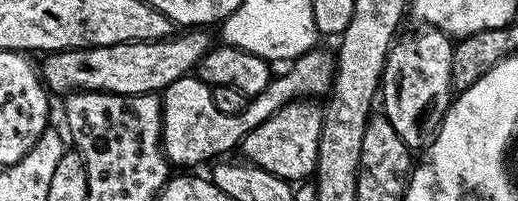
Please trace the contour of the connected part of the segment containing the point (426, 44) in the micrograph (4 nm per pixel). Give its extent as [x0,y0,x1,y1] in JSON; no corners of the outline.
[380,28,452,152]

